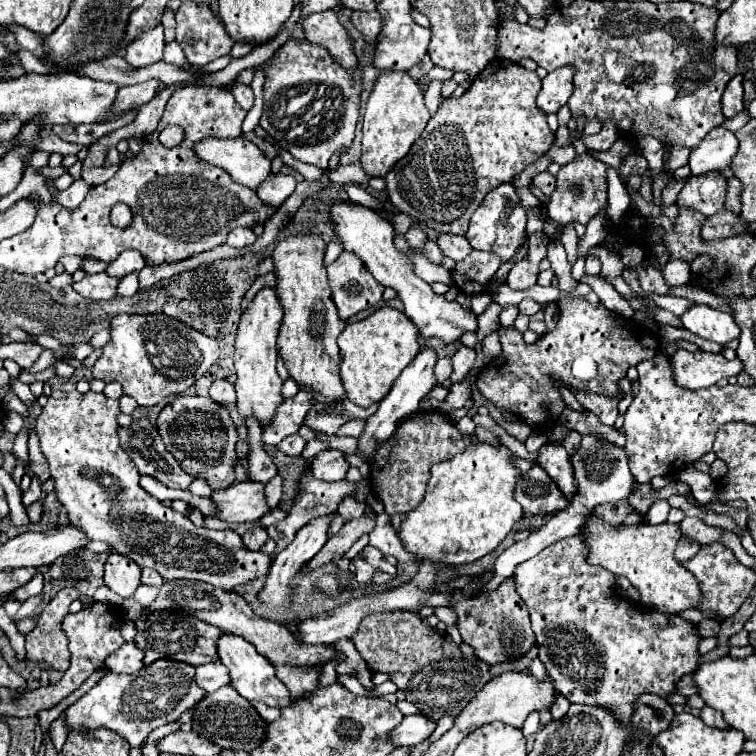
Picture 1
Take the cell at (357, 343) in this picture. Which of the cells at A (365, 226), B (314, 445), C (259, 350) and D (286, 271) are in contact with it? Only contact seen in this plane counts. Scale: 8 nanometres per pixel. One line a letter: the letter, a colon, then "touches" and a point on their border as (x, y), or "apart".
A: touches (413, 323)
B: apart
C: apart
D: touches (339, 362)

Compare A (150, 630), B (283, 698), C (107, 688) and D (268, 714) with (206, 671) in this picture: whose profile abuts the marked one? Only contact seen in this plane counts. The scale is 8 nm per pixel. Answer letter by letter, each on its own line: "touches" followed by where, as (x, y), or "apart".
A: touches (207, 663)
B: touches (226, 668)
C: touches (196, 681)
D: apart

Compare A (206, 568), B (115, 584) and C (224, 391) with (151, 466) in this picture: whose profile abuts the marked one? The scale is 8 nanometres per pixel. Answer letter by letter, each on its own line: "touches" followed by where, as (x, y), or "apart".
A: touches (127, 453)
B: apart
C: apart

